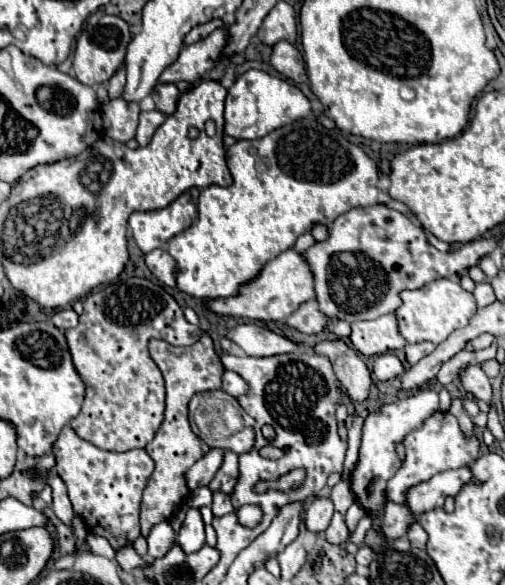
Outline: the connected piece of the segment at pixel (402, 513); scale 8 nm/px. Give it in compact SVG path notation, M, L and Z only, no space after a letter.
M388 502L382 516L374 520L374 524L380 526L382 534L388 538L388 542L406 536L408 528L414 522L418 522L418 516L414 512L410 512L408 506L394 504L394 502Z

